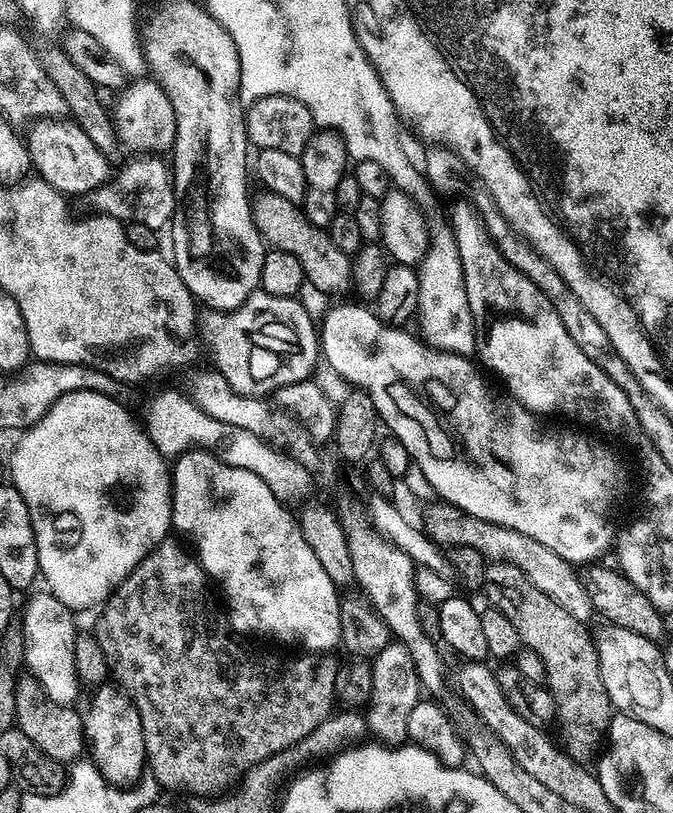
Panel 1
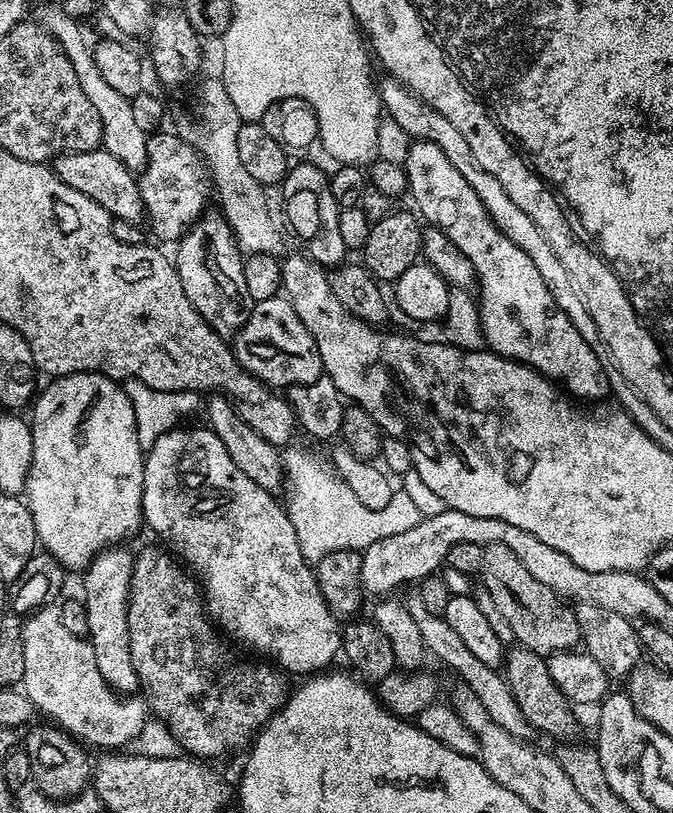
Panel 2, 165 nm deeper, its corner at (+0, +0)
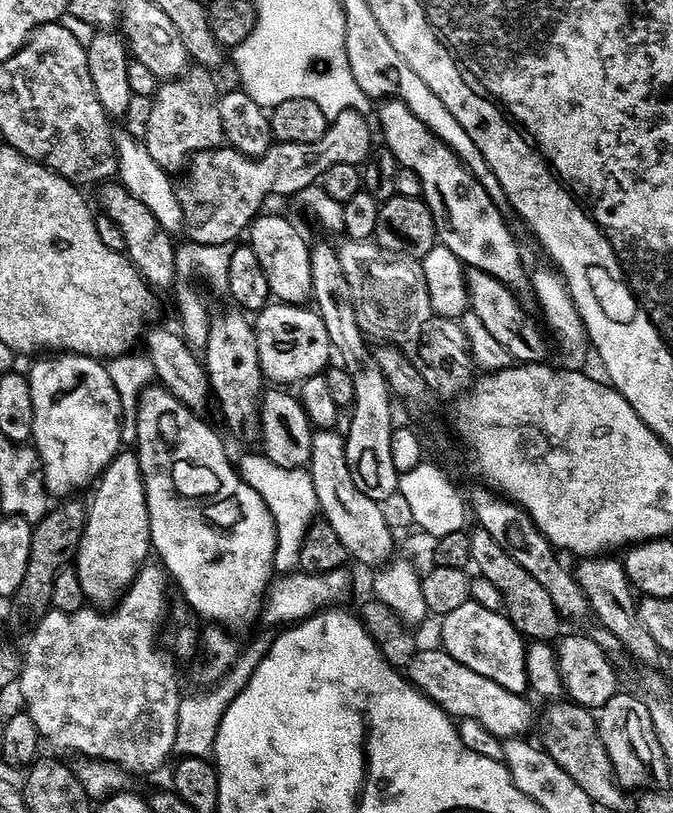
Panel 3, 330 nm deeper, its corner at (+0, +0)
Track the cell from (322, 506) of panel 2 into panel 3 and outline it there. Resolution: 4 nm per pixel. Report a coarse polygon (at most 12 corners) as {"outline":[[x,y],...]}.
{"outline":[[238,456],[274,518],[279,573],[299,567],[319,511],[309,469]]}

